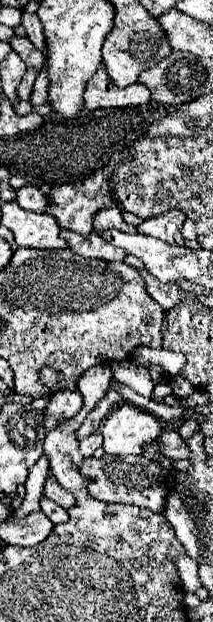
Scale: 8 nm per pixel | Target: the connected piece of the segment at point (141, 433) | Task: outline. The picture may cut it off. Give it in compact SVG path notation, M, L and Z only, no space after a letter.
M123 404L109 414L101 426L101 434L105 438L105 454L139 456L143 454L143 448L161 434L161 426L153 414L131 404Z

